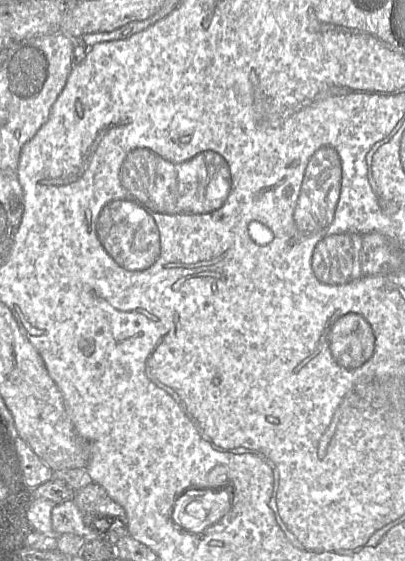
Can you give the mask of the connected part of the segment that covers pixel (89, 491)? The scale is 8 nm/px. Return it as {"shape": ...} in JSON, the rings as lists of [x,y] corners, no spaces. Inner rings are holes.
{"shape":[[[92,482],[76,491],[74,503],[83,512],[83,515],[98,514],[118,517],[125,520],[126,523],[126,512],[123,506],[97,483]]]}

